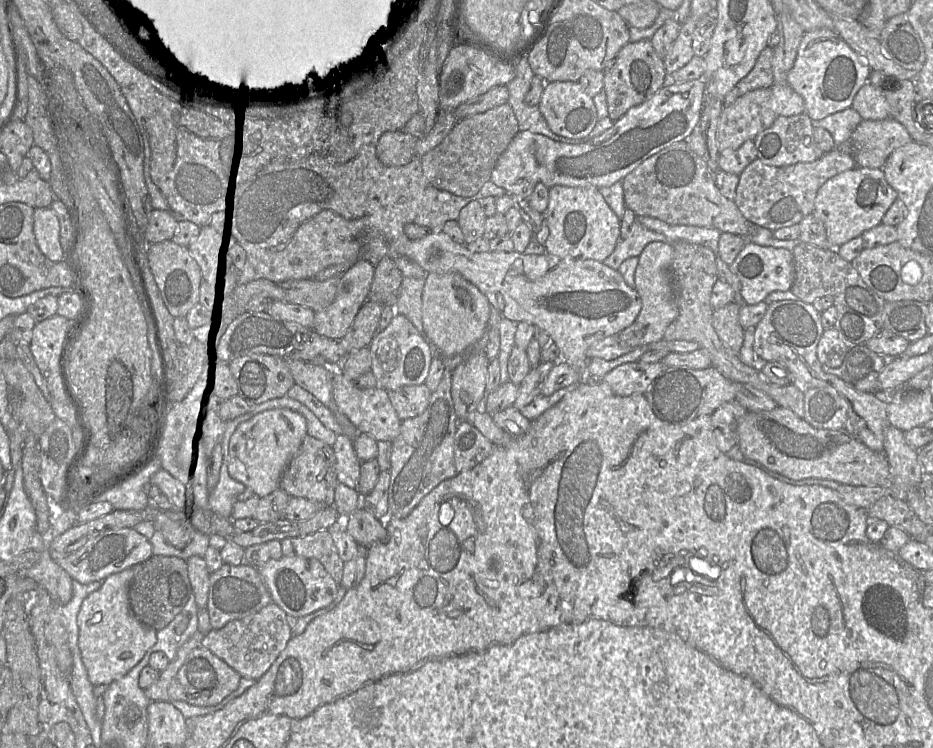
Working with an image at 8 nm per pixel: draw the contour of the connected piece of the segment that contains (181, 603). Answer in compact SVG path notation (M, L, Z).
M152 556L134 567L130 585L130 604L136 618L145 626L160 631L166 628L185 608L194 595L188 574L188 563L174 556Z

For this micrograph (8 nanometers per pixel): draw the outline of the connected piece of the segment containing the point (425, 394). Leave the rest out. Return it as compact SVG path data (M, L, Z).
M426 384L405 386L398 390L387 391L399 418L413 418L427 408L432 391Z

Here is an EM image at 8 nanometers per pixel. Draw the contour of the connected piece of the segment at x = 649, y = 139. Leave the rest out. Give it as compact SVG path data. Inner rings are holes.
M669 74L666 75L666 84L651 98L640 105L630 108L613 127L591 141L580 144L566 144L554 141L544 135L530 131L519 131L512 139L507 149L498 158L491 173L491 181L502 187L512 196L529 199L538 183L545 184L549 189L555 185L579 187L592 185L598 189L609 187L637 168L649 157L658 153L671 144L688 137L698 125L704 105L705 82L696 79L682 83L669 83Z

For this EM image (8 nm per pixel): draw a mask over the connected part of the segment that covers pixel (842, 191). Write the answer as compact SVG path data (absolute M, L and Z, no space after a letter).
M856 166L828 179L818 190L814 215L824 224L831 249L837 249L863 232L882 223L882 218L898 199L883 169Z

